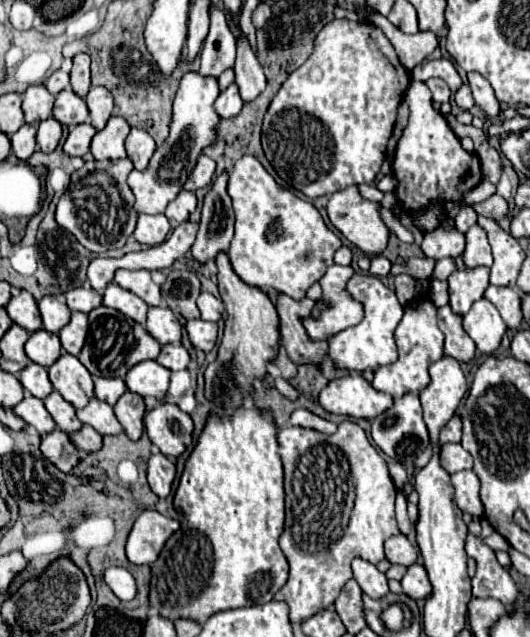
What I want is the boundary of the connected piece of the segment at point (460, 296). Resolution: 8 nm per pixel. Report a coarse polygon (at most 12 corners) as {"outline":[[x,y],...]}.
{"outline":[[489,269],[453,271],[449,305],[465,315],[489,285]]}

